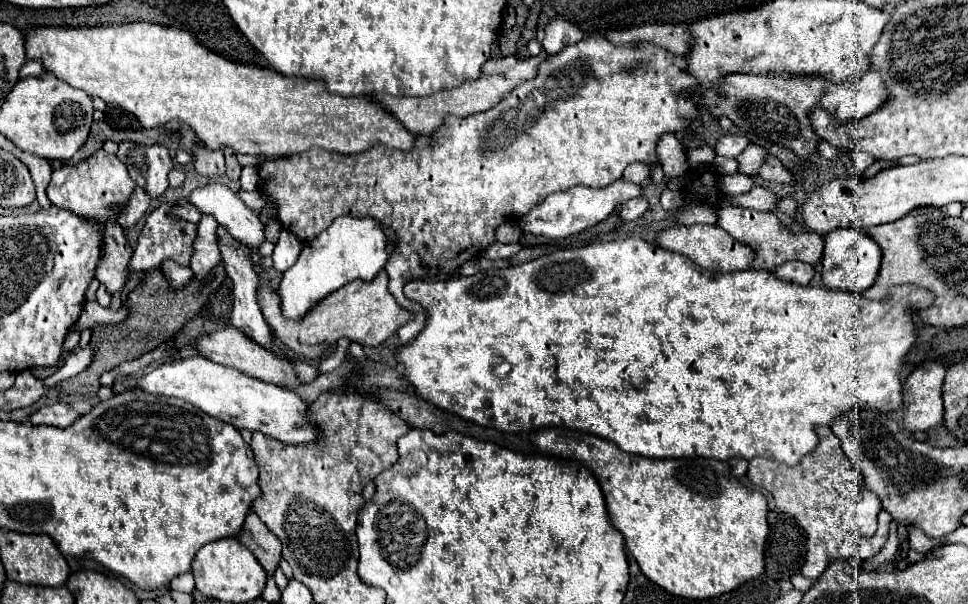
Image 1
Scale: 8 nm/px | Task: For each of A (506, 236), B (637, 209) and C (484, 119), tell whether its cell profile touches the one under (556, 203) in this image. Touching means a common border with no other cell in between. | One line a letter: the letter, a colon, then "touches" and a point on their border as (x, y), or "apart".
A: touches (519, 226)
B: touches (631, 199)
C: touches (568, 189)

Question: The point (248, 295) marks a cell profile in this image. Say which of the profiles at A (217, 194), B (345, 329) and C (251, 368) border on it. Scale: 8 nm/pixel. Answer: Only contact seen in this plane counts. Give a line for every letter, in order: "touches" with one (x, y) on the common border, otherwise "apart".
A: touches (231, 236)
B: touches (260, 310)
C: touches (255, 341)

